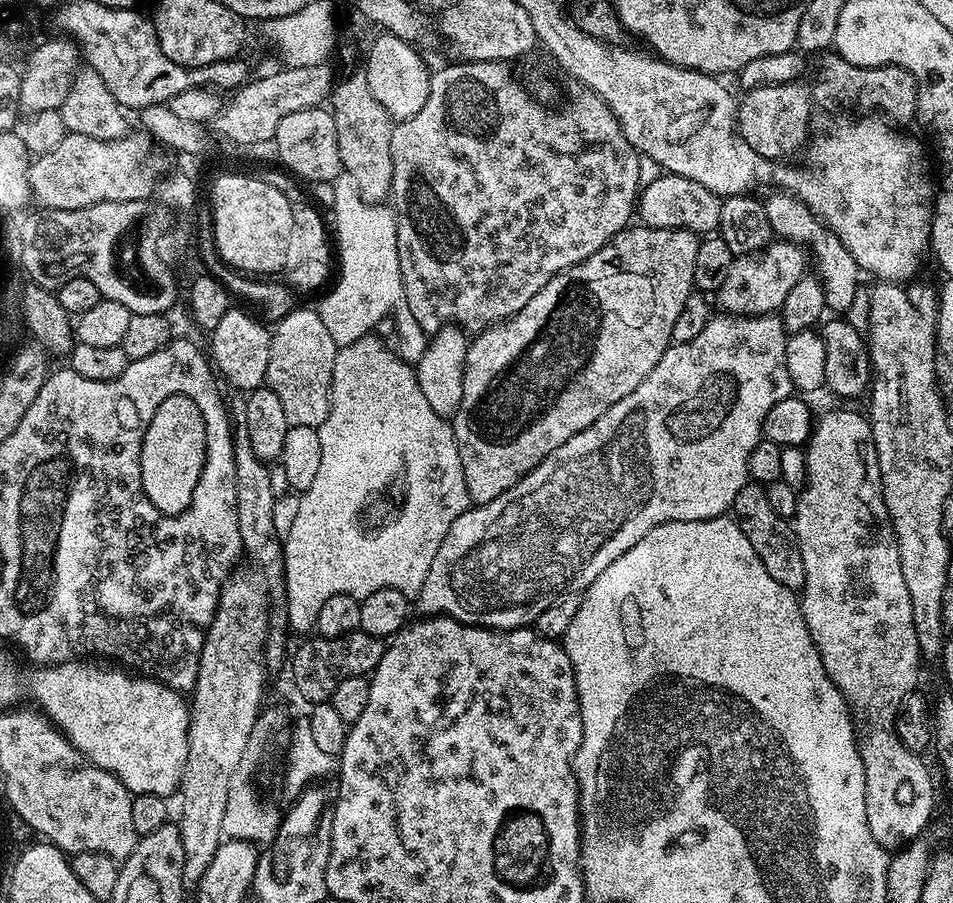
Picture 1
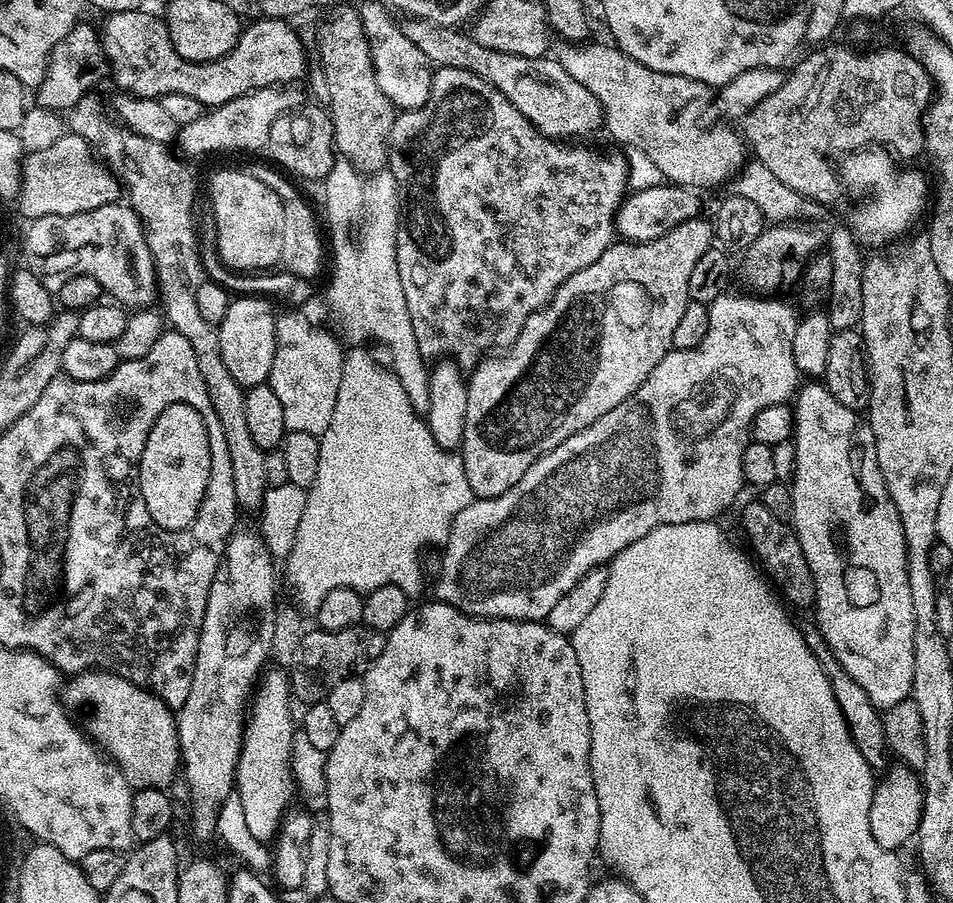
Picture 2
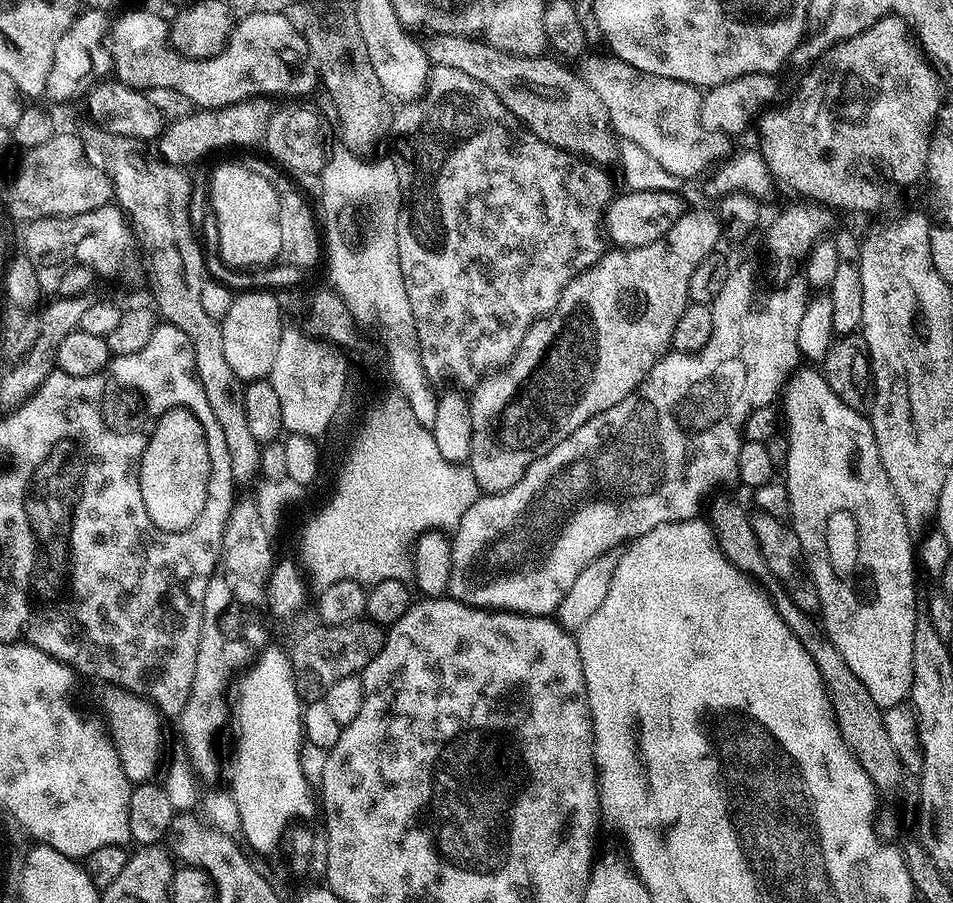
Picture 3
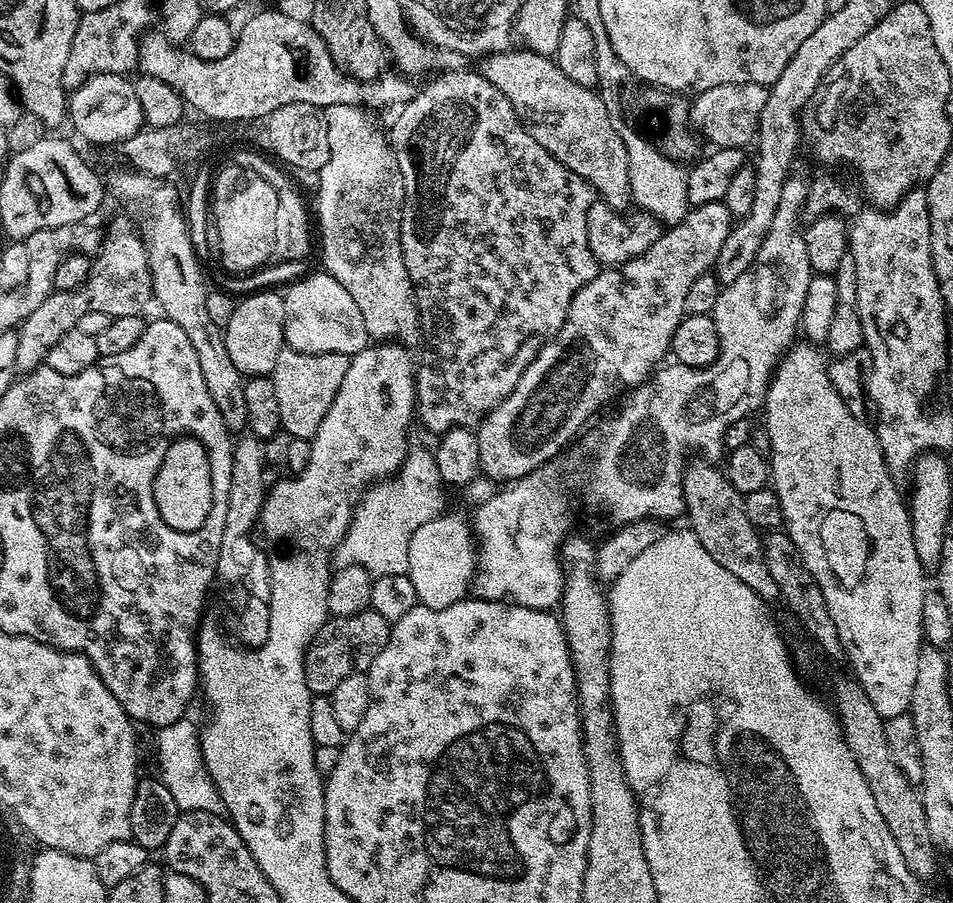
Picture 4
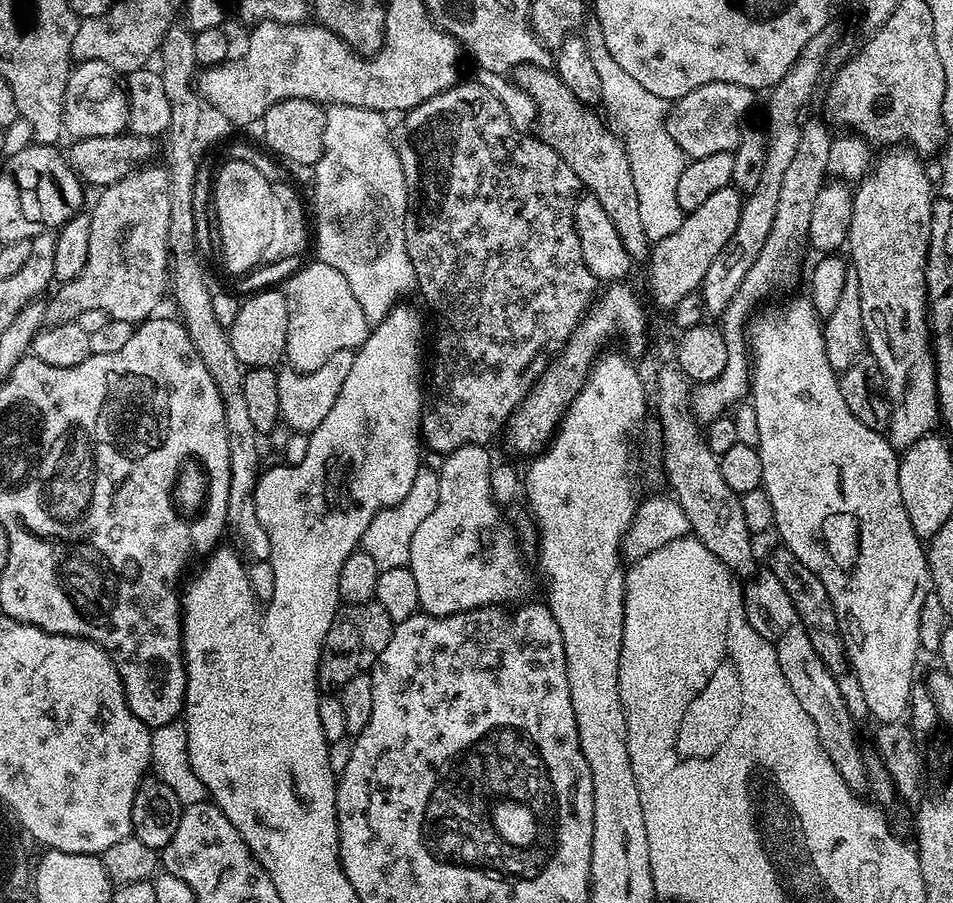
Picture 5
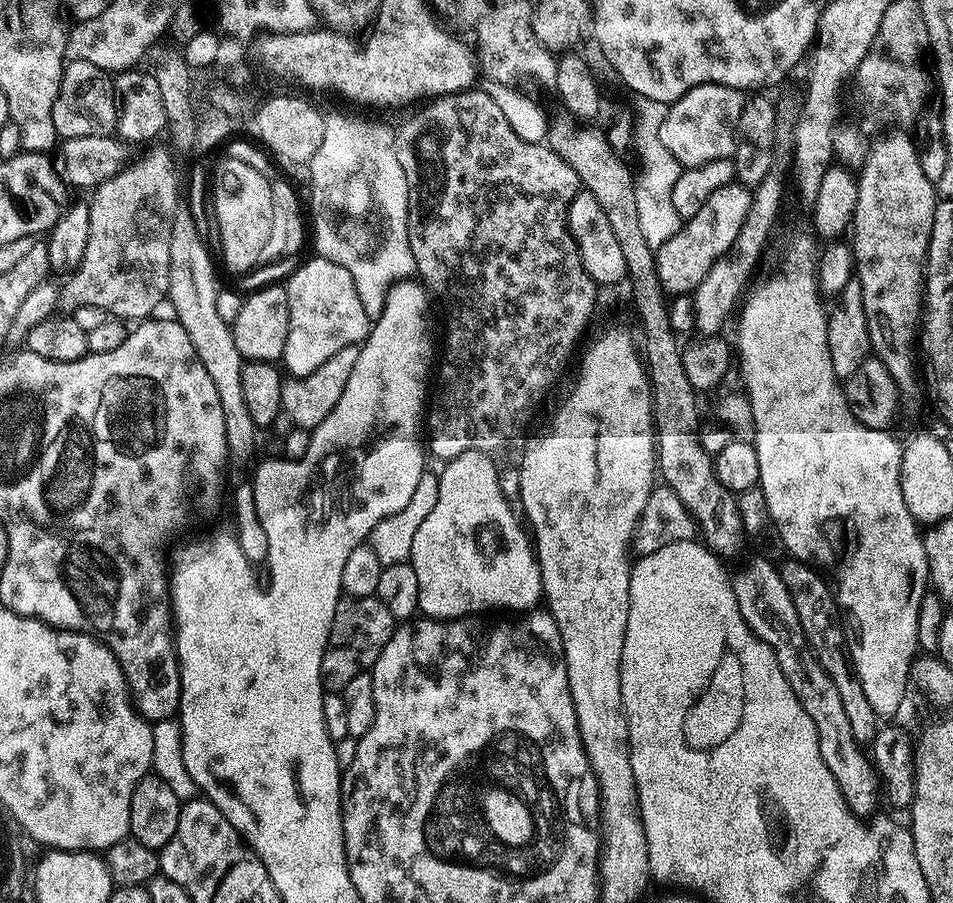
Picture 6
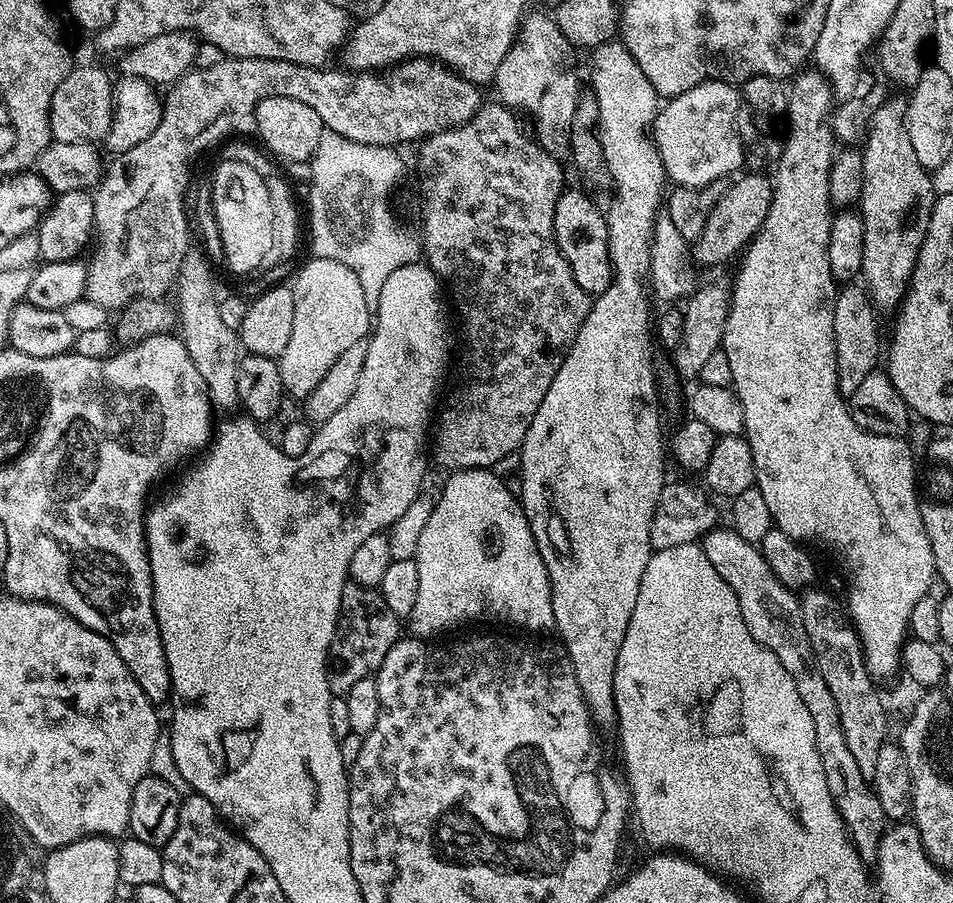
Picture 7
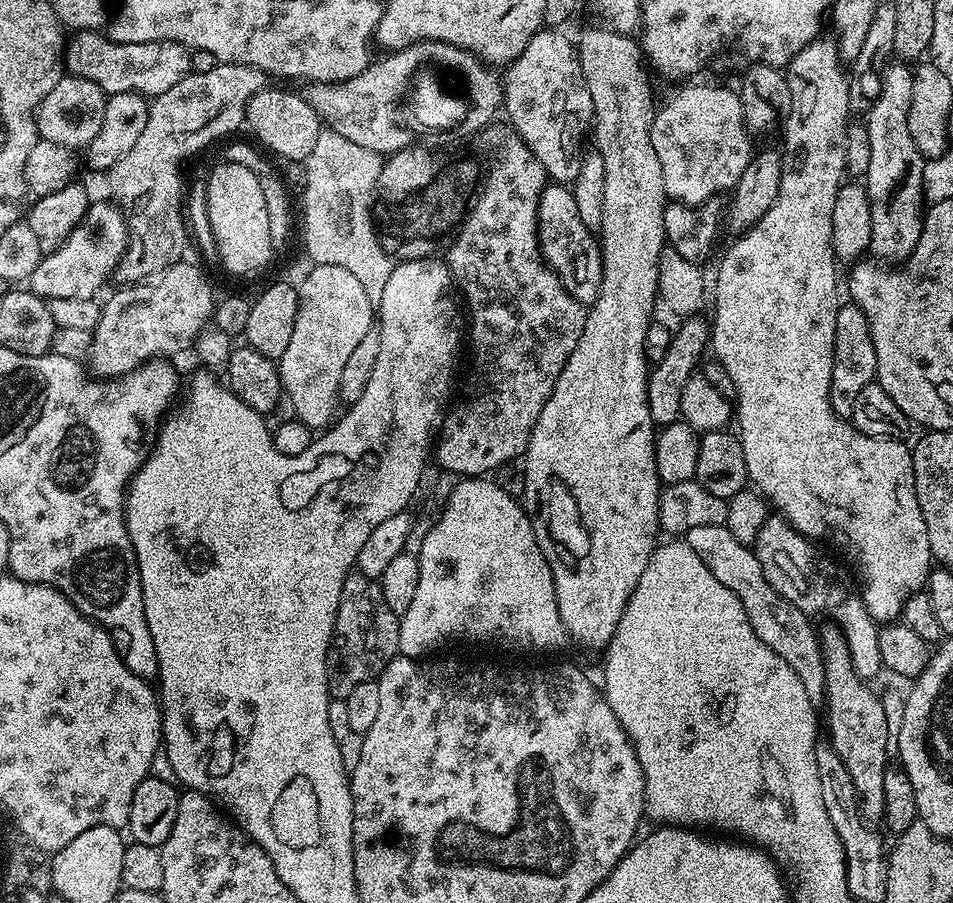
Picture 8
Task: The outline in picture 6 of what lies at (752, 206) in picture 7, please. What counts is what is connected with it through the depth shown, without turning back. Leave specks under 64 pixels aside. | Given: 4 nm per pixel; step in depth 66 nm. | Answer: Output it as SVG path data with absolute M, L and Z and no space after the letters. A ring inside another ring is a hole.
M733 182L722 186L722 190L714 190L706 202L702 202L702 210L690 220L683 221L678 234L666 242L656 252L656 273L662 282L665 293L691 294L696 287L710 274L710 266L730 246L734 246L734 238L738 238L738 232L742 230L742 224L746 222L746 214L750 214L752 206L753 189L745 188L739 182Z

